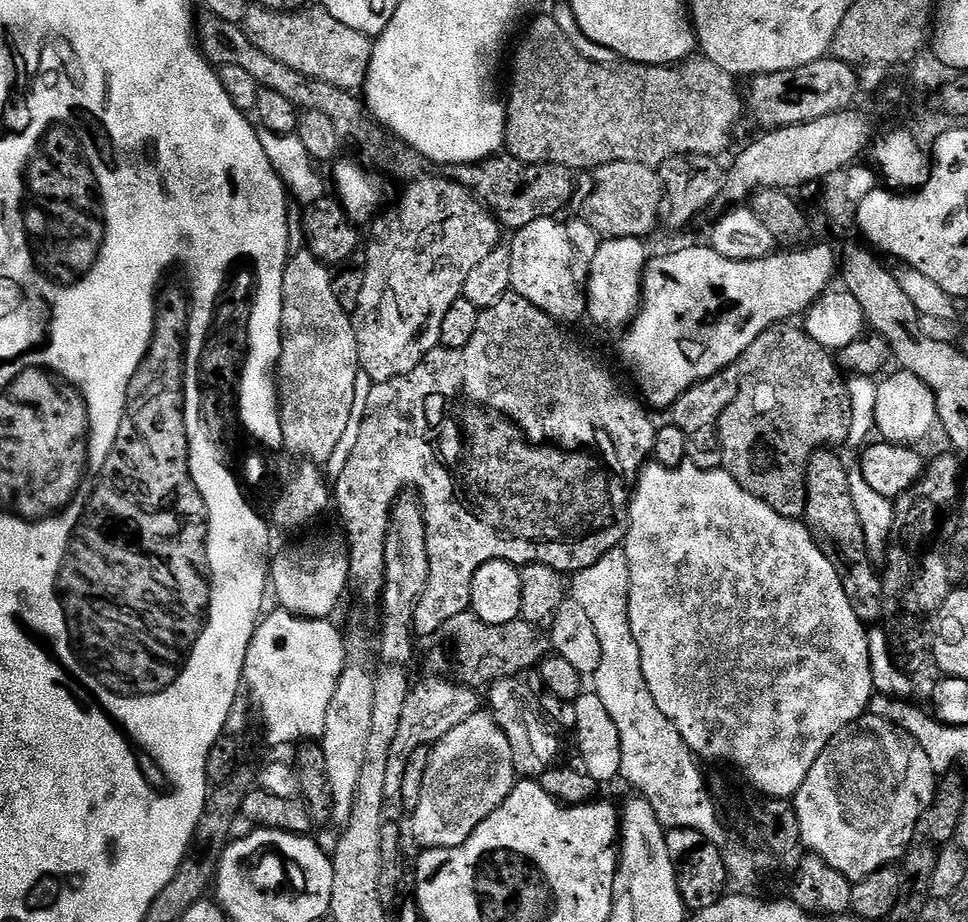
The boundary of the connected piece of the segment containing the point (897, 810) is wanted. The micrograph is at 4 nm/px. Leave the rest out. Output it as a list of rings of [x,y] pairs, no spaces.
[[[871,714],[862,715],[830,738],[826,750],[818,754],[818,762],[810,766],[806,782],[802,782],[795,794],[800,843],[811,855],[834,866],[846,879],[861,880],[874,874],[874,870],[903,861],[904,850],[910,838],[914,838],[914,826],[918,826],[922,814],[932,805],[937,791],[938,774],[919,742],[895,724]]]

